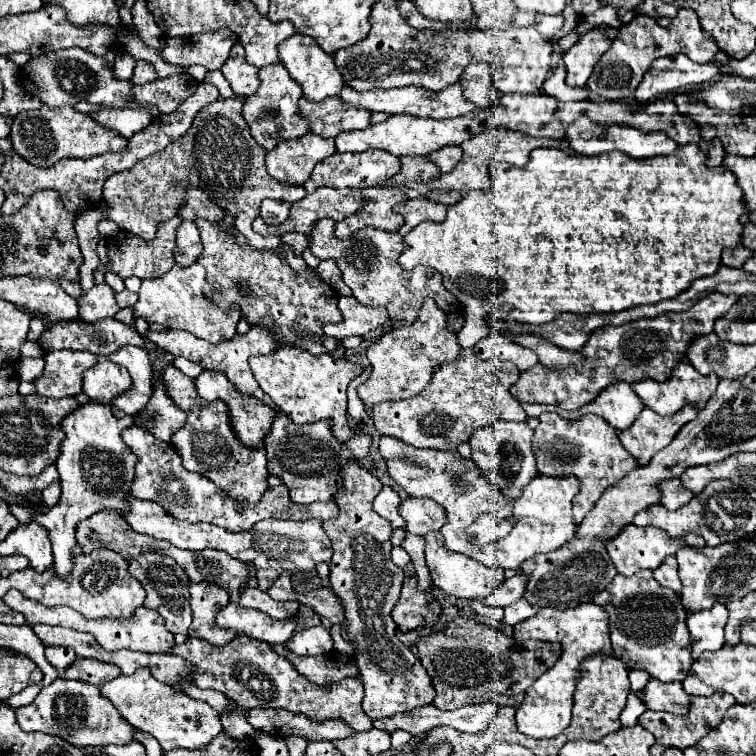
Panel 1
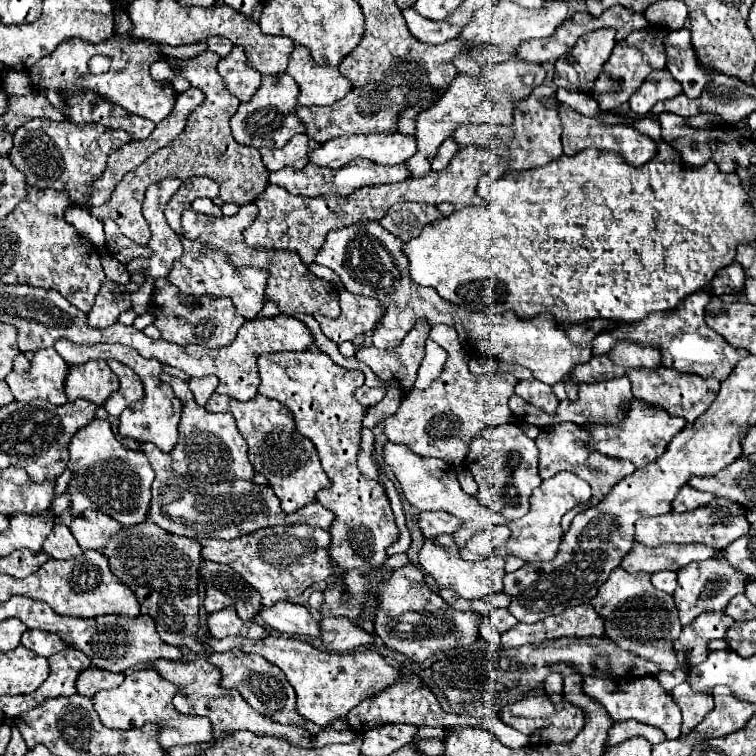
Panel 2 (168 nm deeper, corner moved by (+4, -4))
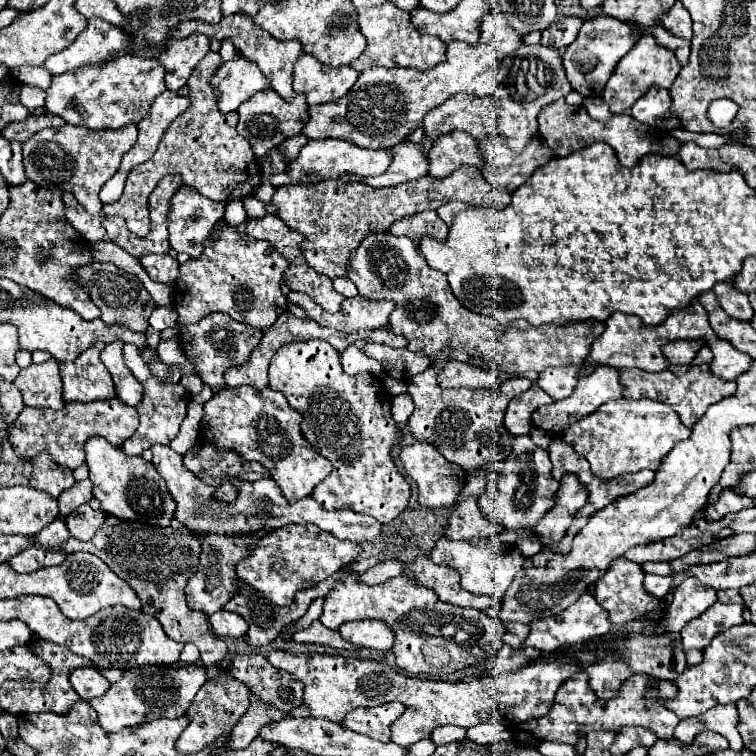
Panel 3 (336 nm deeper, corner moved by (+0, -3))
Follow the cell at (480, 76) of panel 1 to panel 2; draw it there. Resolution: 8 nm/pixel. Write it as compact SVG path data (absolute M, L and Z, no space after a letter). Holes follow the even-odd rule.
M505 61L505 63L497 63L491 67L483 67L483 75L481 79L475 79L471 75L457 75L451 83L441 99L431 107L425 109L417 115L417 129L415 129L415 137L417 137L417 153L405 161L411 177L423 177L431 173L431 161L437 155L439 145L443 143L443 139L447 139L457 125L461 123L491 123L491 125L509 125L513 121L513 103L521 101L525 95L531 93L533 87L527 87L523 83L525 75L533 75L533 87L541 85L543 77L545 77L545 69L539 65L527 65L525 61Z

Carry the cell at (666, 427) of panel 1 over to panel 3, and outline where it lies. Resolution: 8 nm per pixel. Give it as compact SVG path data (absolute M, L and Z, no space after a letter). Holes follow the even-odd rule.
M619 398L619 400L611 400L605 402L603 406L599 406L599 410L595 410L595 414L589 414L587 418L581 418L579 422L573 422L567 430L563 430L561 438L565 444L569 444L577 454L585 456L591 464L591 472L601 478L601 480L613 480L621 474L635 474L639 470L657 470L661 460L671 452L671 448L679 442L689 438L691 430L687 426L683 426L679 422L679 416L671 410L671 406L663 404L663 402L655 402L649 398L641 398L641 400L629 400L629 398Z

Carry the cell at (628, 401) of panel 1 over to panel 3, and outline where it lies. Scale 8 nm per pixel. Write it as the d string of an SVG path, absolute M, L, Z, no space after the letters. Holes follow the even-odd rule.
M597 366L587 378L579 378L579 382L577 382L577 386L575 386L575 390L569 398L563 398L563 400L559 400L555 404L549 404L549 406L541 406L537 410L535 424L543 430L557 432L557 428L567 428L573 420L583 418L583 416L595 412L607 400L617 400L621 396L623 396L623 386L619 382L619 370L615 370L611 366Z

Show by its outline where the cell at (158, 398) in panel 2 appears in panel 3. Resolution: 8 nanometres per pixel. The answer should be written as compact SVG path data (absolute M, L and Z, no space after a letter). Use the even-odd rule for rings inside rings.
M125 344L123 348L123 354L125 354L125 364L129 366L129 370L135 374L135 378L141 382L143 386L143 398L141 402L135 406L137 412L139 412L139 428L137 432L125 440L125 444L121 446L121 450L127 454L127 456L141 456L143 450L151 448L153 444L163 444L163 446L169 446L169 442L177 436L179 432L179 426L187 414L187 402L191 400L191 394L187 394L187 390L179 384L173 384L173 382L163 382L159 378L153 378L153 374L149 372L147 364L143 362L141 354L139 354L139 348L137 346L131 346L131 344Z

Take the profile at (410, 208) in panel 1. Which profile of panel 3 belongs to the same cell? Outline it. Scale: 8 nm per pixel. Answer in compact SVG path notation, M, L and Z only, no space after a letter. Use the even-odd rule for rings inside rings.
M423 212L423 214L415 214L415 216L409 216L409 218L401 218L399 222L393 222L389 232L395 234L395 236L407 236L415 244L419 244L419 240L423 236L431 236L435 240L445 242L449 228L437 216L437 212Z

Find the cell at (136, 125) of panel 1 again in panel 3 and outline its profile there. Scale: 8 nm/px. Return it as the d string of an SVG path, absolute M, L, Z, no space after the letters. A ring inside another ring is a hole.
M129 54L113 58L107 66L79 66L79 70L51 78L51 86L45 90L45 108L61 116L67 124L87 128L121 128L127 122L139 124L149 112L153 98L167 90L163 76L165 70L157 60Z

